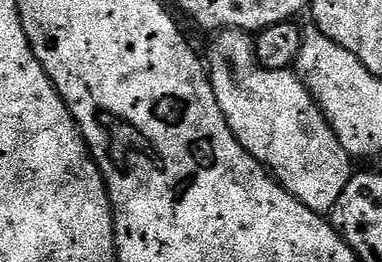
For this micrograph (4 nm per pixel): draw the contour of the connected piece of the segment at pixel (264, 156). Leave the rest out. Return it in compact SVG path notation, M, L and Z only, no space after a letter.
M222 30L215 35L212 47L206 54L208 79L212 81L214 96L218 100L218 108L222 108L222 116L226 116L226 124L230 124L230 132L266 167L268 173L279 182L290 196L294 196L306 208L315 214L327 215L338 204L338 196L346 192L346 184L354 173L354 159L342 148L338 136L330 128L326 116L318 108L314 96L302 84L300 75L292 70L267 70L256 62L256 44L251 33L243 30Z

